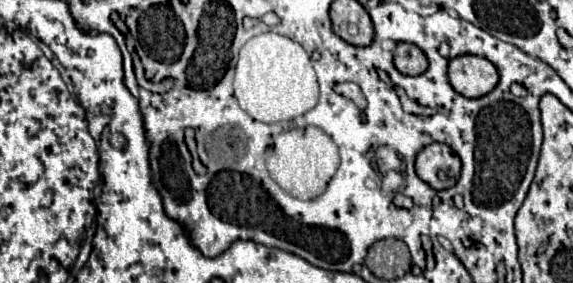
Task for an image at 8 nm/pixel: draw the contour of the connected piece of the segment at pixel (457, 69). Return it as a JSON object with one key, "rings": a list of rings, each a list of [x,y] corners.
{"rings":[[[462,55],[450,61],[450,85],[464,97],[484,97],[500,81],[498,69],[486,57]]]}

